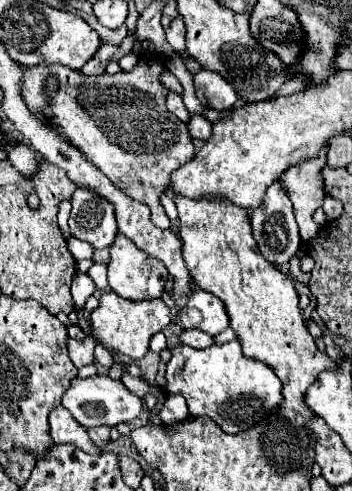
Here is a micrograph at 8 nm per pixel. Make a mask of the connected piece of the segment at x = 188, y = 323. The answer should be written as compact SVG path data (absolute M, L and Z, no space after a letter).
M196 289L192 293L192 297L188 299L188 303L182 307L180 311L180 323L182 323L182 329L188 329L188 327L196 327L196 329L202 329L206 331L208 335L218 335L222 333L226 327L228 327L228 315L224 311L224 303L220 305L218 299L202 289Z

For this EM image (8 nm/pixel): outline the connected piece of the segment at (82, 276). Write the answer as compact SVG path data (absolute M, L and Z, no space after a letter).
M76 273L72 281L72 299L76 303L76 309L86 303L88 297L92 297L96 291L94 281L88 277L88 273Z

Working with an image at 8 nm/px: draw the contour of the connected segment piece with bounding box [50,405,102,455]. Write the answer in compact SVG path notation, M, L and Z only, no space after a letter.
M56 407L50 415L50 437L56 445L76 445L90 455L100 455L102 451L88 441L88 431L80 427L64 407Z

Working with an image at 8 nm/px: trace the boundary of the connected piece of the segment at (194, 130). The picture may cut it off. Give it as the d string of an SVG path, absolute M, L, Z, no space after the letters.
M192 115L190 123L188 123L188 131L190 131L190 137L192 139L206 141L208 135L212 133L212 123L206 121L202 115Z

